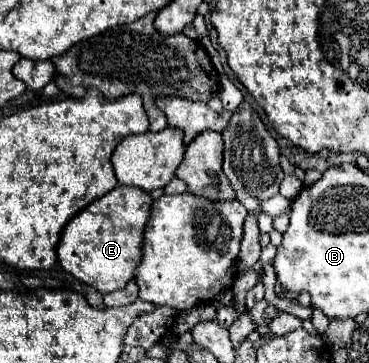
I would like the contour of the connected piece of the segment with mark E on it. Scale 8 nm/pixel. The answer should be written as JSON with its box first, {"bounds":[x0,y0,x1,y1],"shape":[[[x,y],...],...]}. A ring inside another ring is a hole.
{"bounds":[58,185,152,293],"shape":[[[116,185],[110,193],[102,195],[68,221],[58,243],[60,265],[100,293],[122,289],[130,279],[134,279],[134,271],[142,261],[144,229],[150,219],[152,203],[150,193],[136,187]],[[106,219],[110,225],[104,225]]]}

